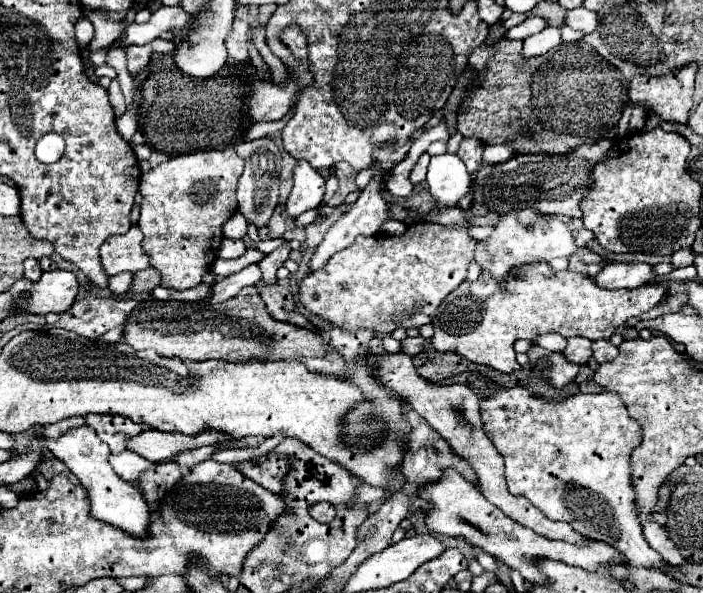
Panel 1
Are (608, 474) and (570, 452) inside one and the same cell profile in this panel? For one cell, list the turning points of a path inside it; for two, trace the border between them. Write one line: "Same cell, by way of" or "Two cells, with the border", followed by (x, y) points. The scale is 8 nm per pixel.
Same cell, by way of (587, 456)

